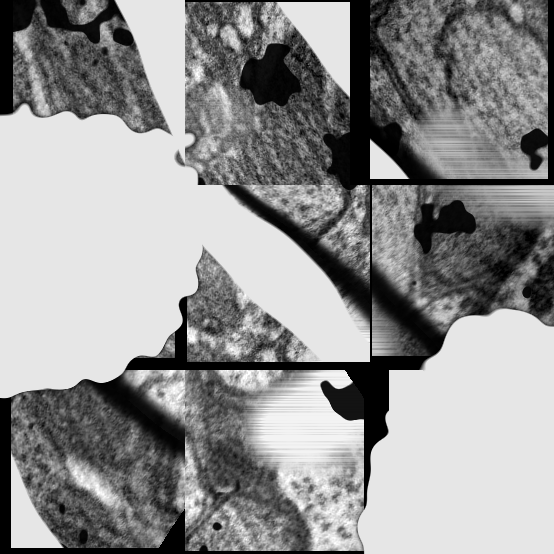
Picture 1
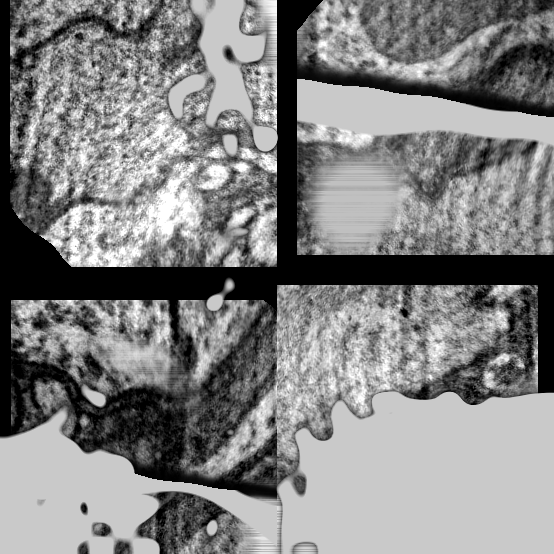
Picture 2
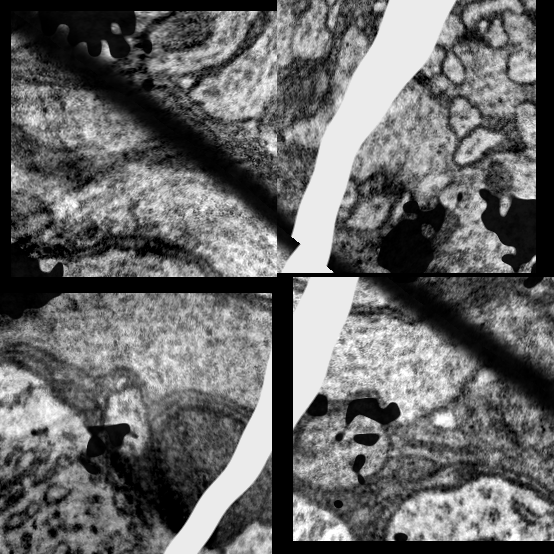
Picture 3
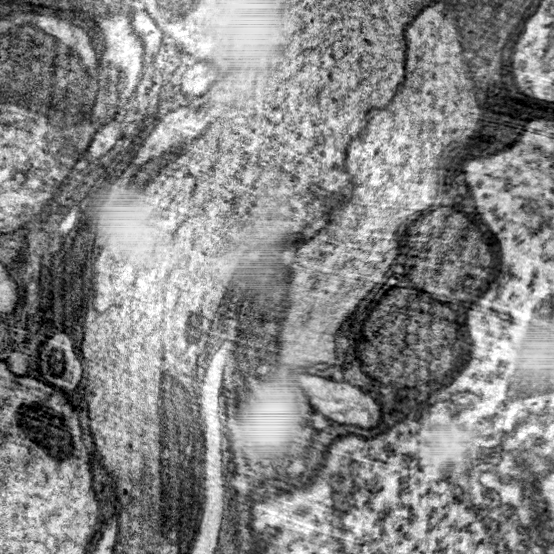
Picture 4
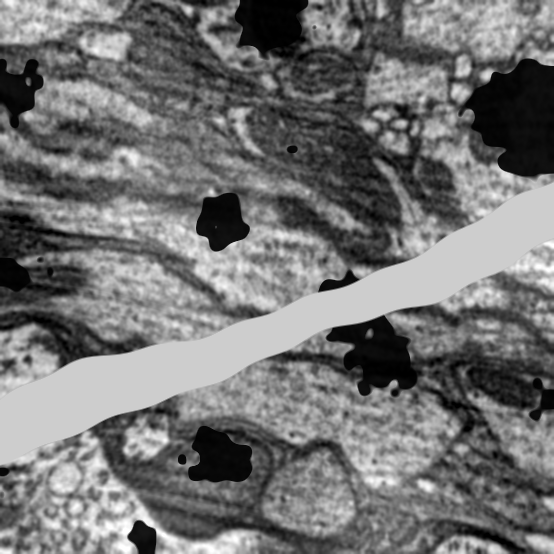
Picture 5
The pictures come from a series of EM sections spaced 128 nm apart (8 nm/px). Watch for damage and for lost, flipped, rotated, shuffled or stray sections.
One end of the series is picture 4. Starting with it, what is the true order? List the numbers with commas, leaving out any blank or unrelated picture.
4, 2, 1, 5, 3

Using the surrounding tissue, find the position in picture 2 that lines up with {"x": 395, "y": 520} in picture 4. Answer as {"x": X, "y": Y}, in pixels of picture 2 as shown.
{"x": 107, "y": 315}

